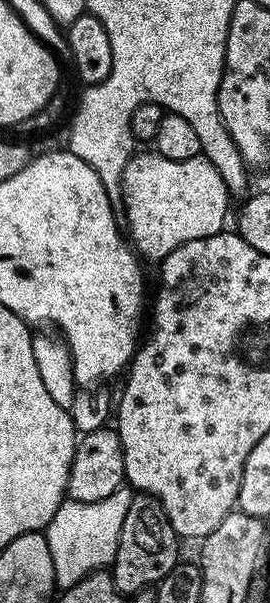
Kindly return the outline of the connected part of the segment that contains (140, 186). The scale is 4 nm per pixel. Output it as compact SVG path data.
M147 149L142 153L131 156L131 160L125 165L123 174L123 190L121 192L121 204L127 214L127 227L131 230L129 243L137 252L140 260L147 259L152 265L158 264L177 245L185 245L185 241L197 241L201 237L213 237L217 232L224 230L227 219L227 186L221 181L221 173L205 156L189 157L189 161L169 161L169 157L161 157L154 150Z

